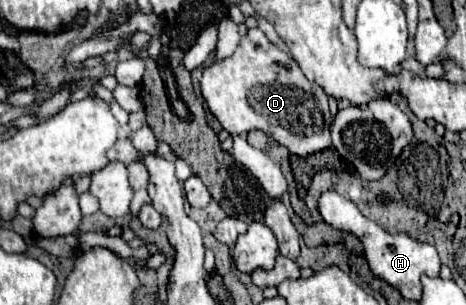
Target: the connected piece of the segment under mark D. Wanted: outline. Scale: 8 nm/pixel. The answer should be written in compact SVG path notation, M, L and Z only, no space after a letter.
M260 28L248 30L232 56L218 60L204 70L200 90L210 112L230 136L262 130L296 156L308 156L332 146L332 118L326 92L310 82L294 58L272 44Z

